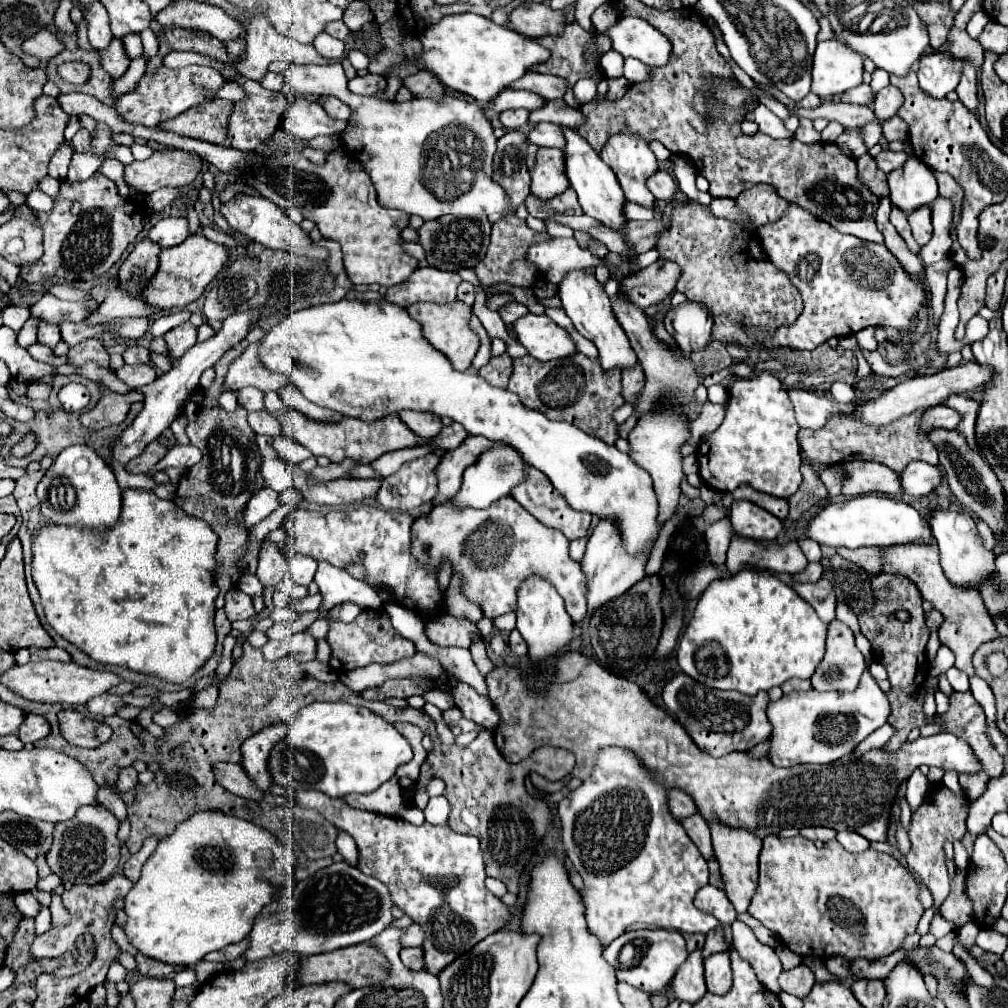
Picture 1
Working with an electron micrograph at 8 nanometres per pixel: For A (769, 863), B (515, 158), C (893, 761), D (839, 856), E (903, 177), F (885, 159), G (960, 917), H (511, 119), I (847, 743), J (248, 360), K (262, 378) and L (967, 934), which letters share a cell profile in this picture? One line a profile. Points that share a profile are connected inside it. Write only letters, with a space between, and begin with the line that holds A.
A D
B
C
E
F
G
H
I
J K
L

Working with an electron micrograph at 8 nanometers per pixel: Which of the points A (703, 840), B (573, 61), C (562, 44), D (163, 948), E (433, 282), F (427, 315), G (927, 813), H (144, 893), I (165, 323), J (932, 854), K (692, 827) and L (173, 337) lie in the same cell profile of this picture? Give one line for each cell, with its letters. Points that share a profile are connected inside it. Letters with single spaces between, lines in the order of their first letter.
A K
B C
D H
E
F
G J
I
L

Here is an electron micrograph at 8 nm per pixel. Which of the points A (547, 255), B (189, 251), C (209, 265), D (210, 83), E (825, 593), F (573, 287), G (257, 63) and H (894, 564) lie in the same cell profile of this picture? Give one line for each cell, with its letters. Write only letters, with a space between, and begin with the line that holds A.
A
B C
D
E
F
G
H

